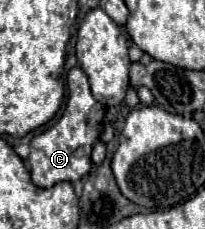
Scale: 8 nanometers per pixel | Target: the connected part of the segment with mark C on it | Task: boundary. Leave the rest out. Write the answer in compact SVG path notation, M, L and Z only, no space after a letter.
M73 67L67 73L67 87L69 87L69 99L59 123L55 123L51 129L31 139L29 167L31 167L31 179L37 187L53 187L55 183L61 181L75 183L93 169L91 149L99 141L105 107L91 95L87 75L83 73L81 67Z

